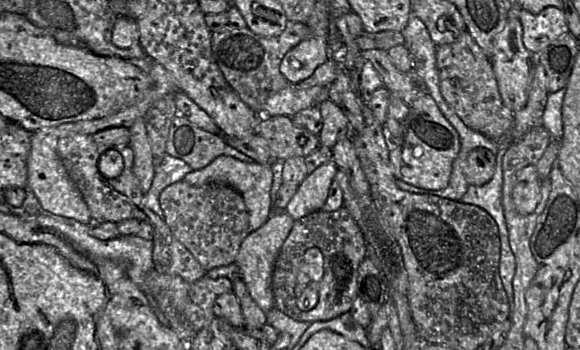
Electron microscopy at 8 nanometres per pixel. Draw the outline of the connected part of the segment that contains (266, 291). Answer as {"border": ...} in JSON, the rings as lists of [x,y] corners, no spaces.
{"border":[[[287,213],[272,214],[265,224],[249,233],[243,240],[238,252],[235,263],[239,268],[240,277],[243,279],[253,300],[264,312],[268,312],[275,307],[272,290],[274,265],[294,222],[295,220]]]}

